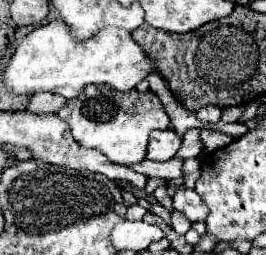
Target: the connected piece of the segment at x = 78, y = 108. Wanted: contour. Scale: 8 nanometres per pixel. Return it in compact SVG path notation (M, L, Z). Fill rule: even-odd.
M111 85L85 87L77 97L69 99L57 115L69 123L75 141L83 147L103 151L113 163L133 165L145 159L149 133L169 127L169 115L165 113L159 97L151 91L117 91Z

